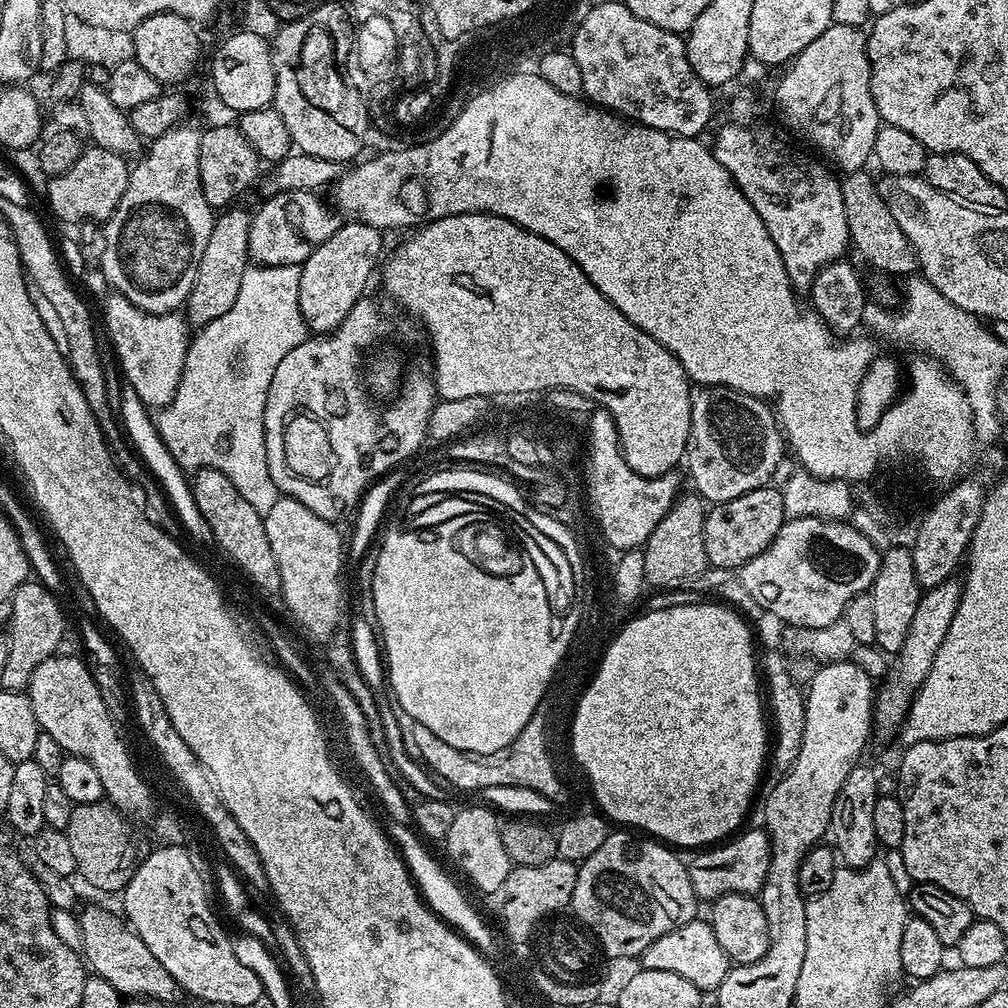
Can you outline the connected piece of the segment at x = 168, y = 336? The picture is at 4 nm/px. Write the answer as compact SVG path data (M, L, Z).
M119 294L109 297L104 304L104 324L108 327L112 348L120 359L118 368L123 379L138 392L141 401L149 409L165 408L174 398L184 374L190 343L190 325L187 319L179 311L162 314L143 312Z

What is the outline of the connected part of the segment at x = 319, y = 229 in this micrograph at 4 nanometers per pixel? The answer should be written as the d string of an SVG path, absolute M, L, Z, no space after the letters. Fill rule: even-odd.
M306 189L278 192L267 197L265 204L251 215L248 255L257 265L265 268L287 264L301 265L306 258L310 258L315 248L322 246L322 242L330 238L330 234L340 229L341 217L316 196L319 195L315 191Z

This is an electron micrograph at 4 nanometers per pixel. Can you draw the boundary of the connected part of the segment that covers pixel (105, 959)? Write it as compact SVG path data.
M88 908L84 913L79 913L81 928L79 951L82 953L85 965L95 975L106 978L106 982L110 982L110 986L114 986L114 990L118 990L125 998L161 1000L171 1005L175 1001L175 996L181 995L180 987L162 967L162 962L158 962L158 958L150 954L146 942L142 942L137 932L125 926L121 917L117 916L112 912L107 912L104 908Z

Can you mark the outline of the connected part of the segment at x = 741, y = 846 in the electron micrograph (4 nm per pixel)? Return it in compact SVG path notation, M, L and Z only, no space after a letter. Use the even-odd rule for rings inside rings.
M756 826L749 832L743 832L733 835L727 842L697 851L693 855L696 857L687 861L688 877L701 901L714 902L718 897L731 892L743 896L756 896L760 887L764 885L772 857L772 842L763 827Z

